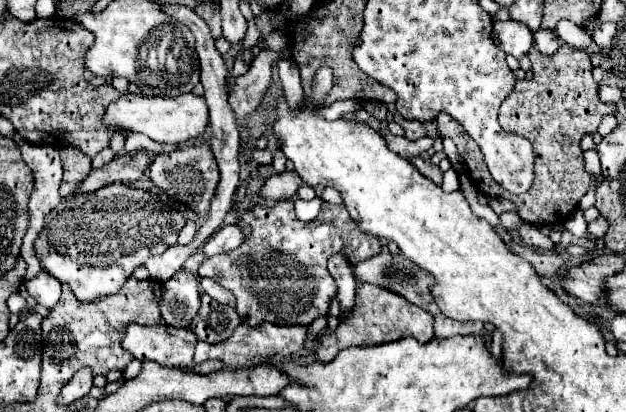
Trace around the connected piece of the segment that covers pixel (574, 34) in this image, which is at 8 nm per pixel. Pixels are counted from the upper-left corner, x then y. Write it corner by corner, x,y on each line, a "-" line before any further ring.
562,20
560,26
556,26
556,34
560,36
562,42
566,42
570,46
576,46
576,48
582,48
582,50
586,50
592,44
590,34
586,34
584,28
574,26
570,20

